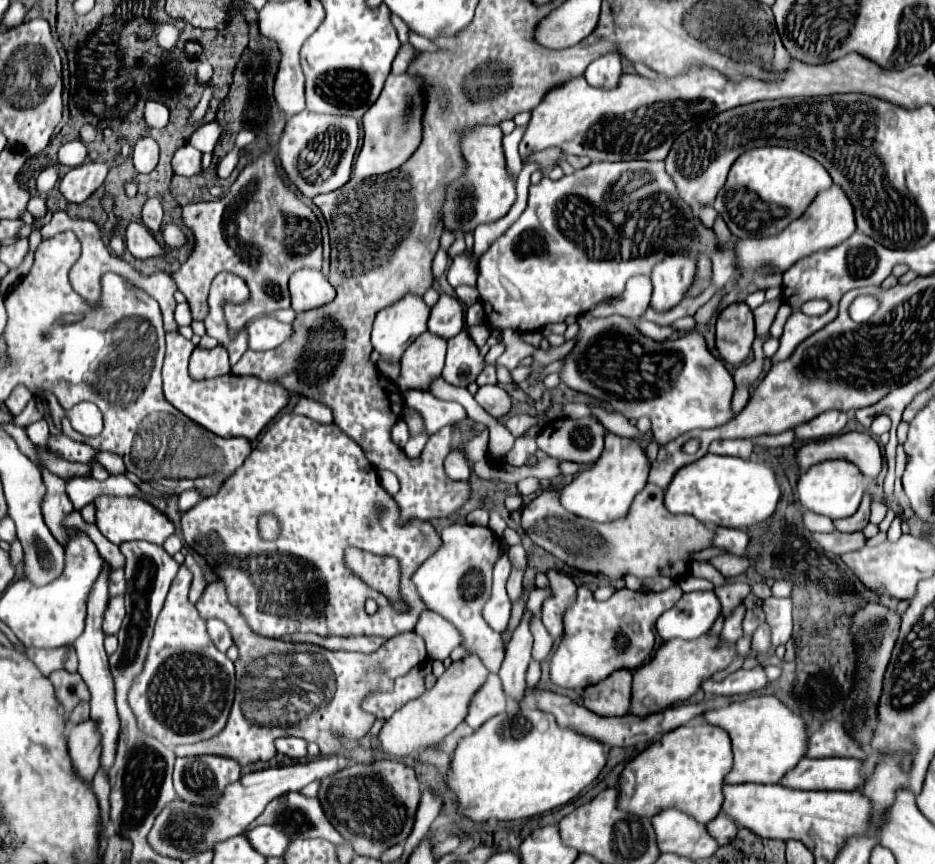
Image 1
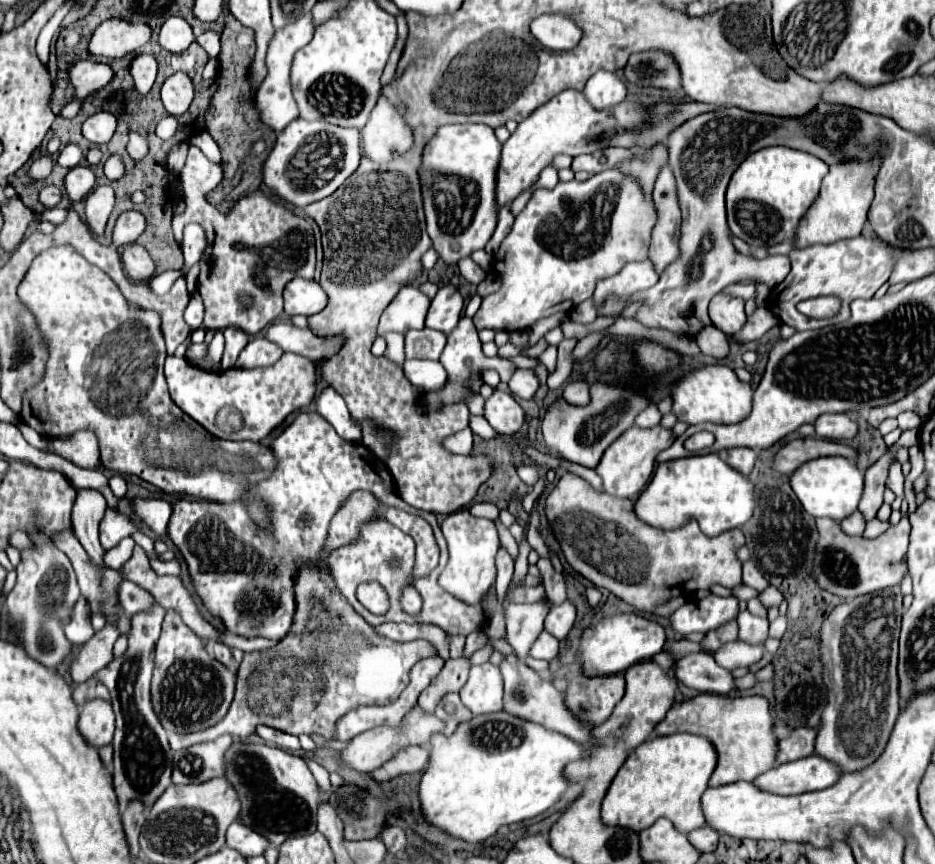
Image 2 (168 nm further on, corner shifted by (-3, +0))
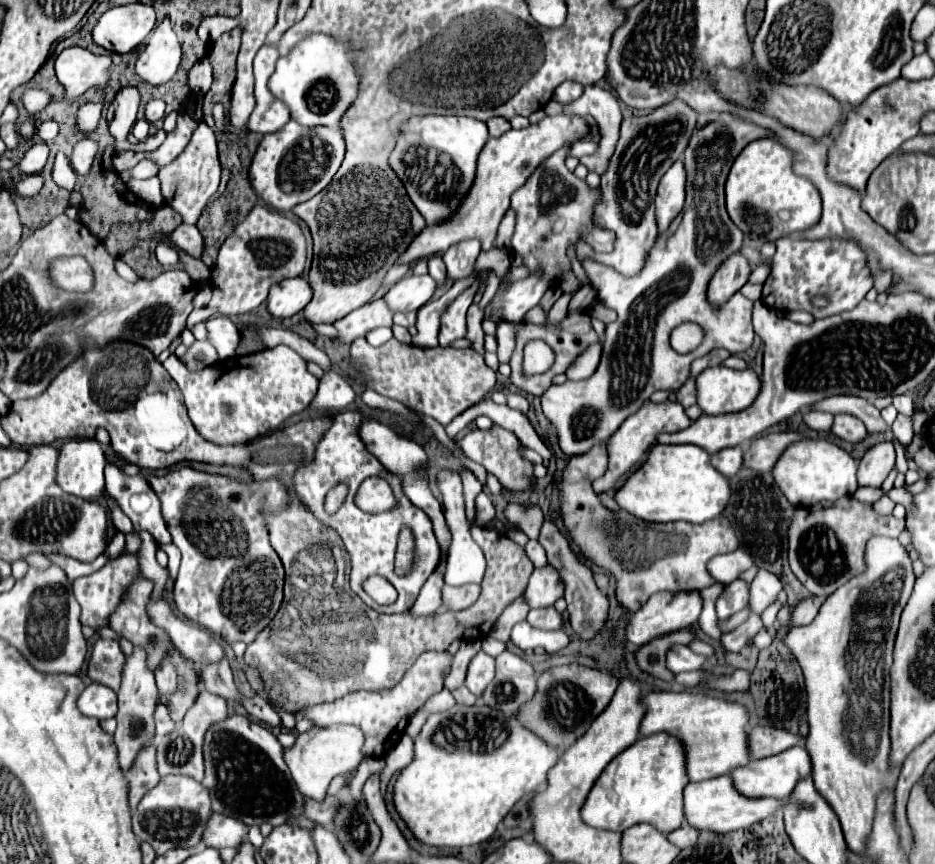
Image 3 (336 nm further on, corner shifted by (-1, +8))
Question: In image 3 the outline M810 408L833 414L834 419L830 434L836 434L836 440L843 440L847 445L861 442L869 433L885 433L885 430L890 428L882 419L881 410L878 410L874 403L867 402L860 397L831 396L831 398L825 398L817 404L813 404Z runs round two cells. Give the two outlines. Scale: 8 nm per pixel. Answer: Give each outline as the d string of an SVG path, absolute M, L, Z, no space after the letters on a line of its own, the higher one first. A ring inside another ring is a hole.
M831 396L831 398L825 398L817 404L813 404L810 408L833 415L843 413L856 416L864 422L869 433L885 433L885 430L890 428L882 419L881 410L878 410L874 403L867 402L860 397Z
M842 413L834 415L830 434L836 434L836 440L843 440L850 445L864 440L869 432L858 417Z

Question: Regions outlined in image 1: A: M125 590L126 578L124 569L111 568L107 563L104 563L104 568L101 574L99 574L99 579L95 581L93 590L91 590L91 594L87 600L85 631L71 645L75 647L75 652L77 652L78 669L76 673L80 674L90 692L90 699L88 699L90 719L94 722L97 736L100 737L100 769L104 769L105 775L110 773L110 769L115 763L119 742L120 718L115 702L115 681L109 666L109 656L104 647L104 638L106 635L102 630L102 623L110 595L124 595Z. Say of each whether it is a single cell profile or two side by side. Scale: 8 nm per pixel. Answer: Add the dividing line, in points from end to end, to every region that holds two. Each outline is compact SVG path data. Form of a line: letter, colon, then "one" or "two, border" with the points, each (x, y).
A: two, border (110, 567), (106, 577), (109, 595)

